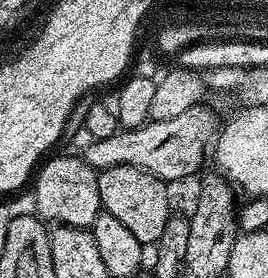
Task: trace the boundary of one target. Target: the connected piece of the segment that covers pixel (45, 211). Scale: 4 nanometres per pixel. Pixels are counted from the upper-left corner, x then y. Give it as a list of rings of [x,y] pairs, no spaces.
[[[62,154],[59,158],[49,158],[37,167],[32,178],[33,213],[50,224],[93,227],[96,216],[103,213],[98,187],[99,171],[92,169],[82,156],[73,158],[70,154]]]

